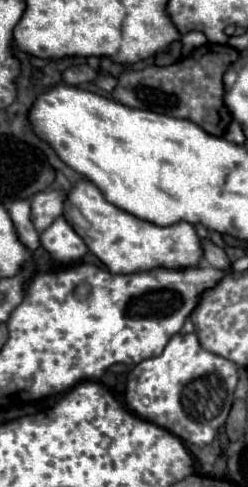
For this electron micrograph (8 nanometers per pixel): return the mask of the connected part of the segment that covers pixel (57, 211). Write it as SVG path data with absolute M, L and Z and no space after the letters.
M59 189L41 191L31 199L31 219L35 221L35 229L47 229L65 209L67 193Z

